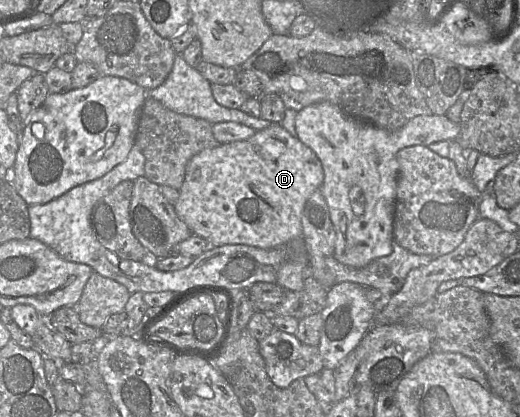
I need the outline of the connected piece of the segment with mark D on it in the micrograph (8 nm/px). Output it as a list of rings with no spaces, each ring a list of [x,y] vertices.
[[[271,124],[242,141],[219,144],[196,154],[188,162],[185,179],[174,204],[177,216],[191,232],[211,245],[245,244],[273,249],[302,240],[301,216],[309,196],[320,189],[324,171],[317,155],[281,124]]]

